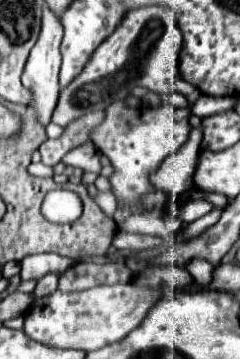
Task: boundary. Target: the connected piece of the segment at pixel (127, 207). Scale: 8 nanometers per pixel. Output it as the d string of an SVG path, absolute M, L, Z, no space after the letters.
M123 102L109 104L105 112L107 116L103 124L99 124L91 132L91 140L111 160L111 166L115 168L109 178L111 192L117 198L117 210L113 218L117 224L123 224L125 218L135 212L135 208L145 208L145 194L157 192L157 188L151 184L151 176L167 156L175 154L187 142L191 112L189 108L179 110L169 104L161 104L159 108L127 108L123 106Z

